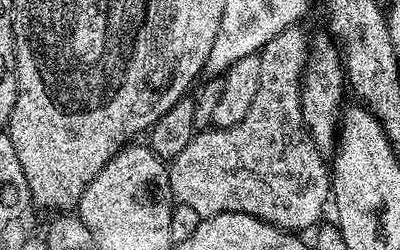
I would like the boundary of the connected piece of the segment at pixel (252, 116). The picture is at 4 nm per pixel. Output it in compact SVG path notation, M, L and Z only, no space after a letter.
M297 25L288 27L283 33L271 37L271 41L267 41L267 45L259 53L261 61L259 89L255 92L255 101L251 101L251 109L247 109L247 117L243 117L243 121L239 121L239 125L234 127L198 130L197 134L193 136L191 145L187 145L187 149L183 149L183 153L179 153L179 157L171 160L169 180L171 181L174 200L177 203L187 205L190 209L195 209L195 213L199 213L202 219L209 219L212 215L219 213L247 213L251 217L263 220L264 223L275 225L281 231L290 233L305 233L308 227L310 229L316 228L322 222L321 210L324 209L325 203L327 207L331 199L331 171L327 166L326 158L311 141L309 129L303 121L303 113L301 112L301 72L304 70L307 58L307 41L305 43L301 29Z

